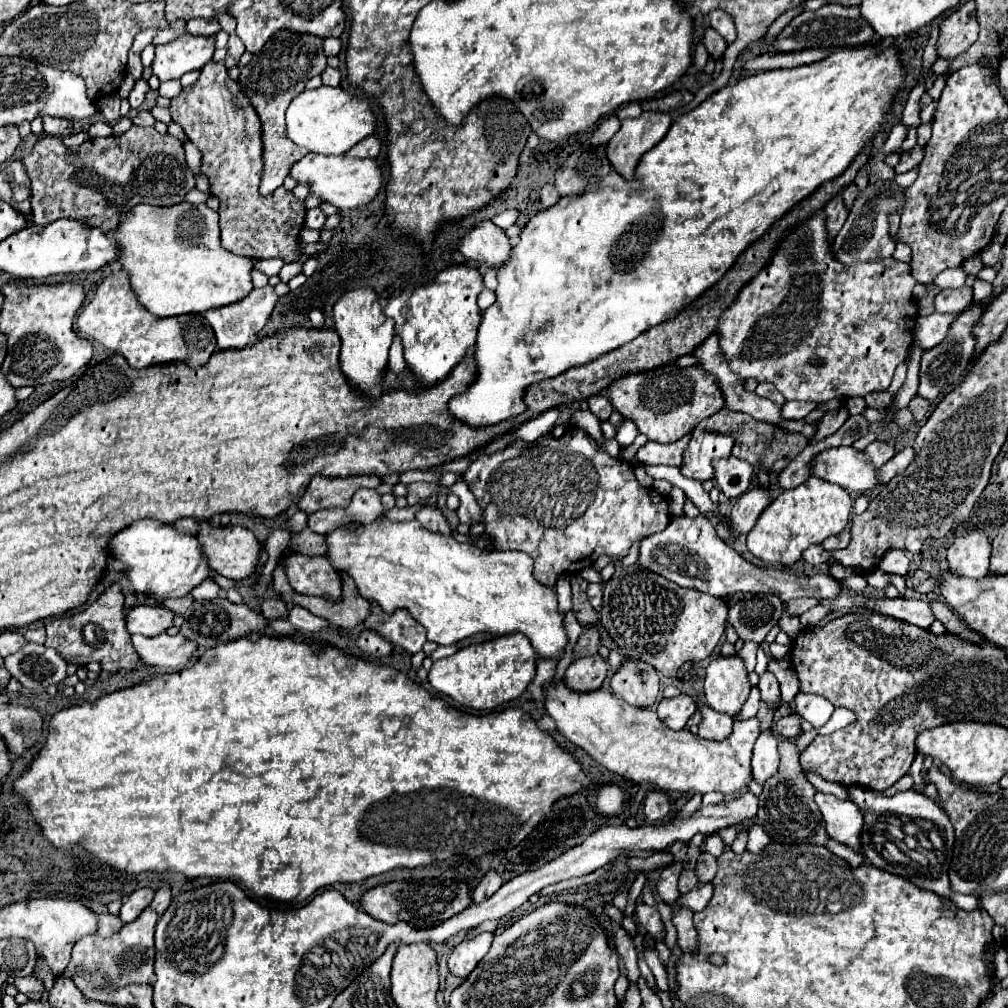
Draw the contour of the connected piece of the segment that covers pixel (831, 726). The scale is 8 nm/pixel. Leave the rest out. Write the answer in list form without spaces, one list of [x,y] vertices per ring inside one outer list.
[[[835,708],[828,722],[818,730],[818,733],[820,735],[830,735],[830,733],[834,733],[836,730],[842,729],[854,722],[855,719],[855,714],[850,710]]]

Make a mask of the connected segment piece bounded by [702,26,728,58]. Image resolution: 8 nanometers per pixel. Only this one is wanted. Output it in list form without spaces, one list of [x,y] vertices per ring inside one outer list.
[[[710,26],[704,28],[704,34],[702,34],[702,44],[706,46],[706,50],[714,56],[714,58],[720,58],[726,50],[726,42],[720,38],[720,34],[716,34]]]

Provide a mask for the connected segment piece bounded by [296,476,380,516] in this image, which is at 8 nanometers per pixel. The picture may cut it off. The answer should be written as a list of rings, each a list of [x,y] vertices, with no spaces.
[[[314,476],[304,496],[298,500],[298,510],[308,516],[318,510],[330,508],[348,508],[352,494],[360,488],[376,488],[380,478],[372,476],[348,476],[348,478],[326,478]]]

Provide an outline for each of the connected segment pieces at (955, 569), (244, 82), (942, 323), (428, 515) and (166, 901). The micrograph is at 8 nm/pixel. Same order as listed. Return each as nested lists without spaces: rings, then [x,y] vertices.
[[[968,532],[952,542],[948,548],[948,568],[956,576],[980,580],[988,574],[990,540],[984,532]]]
[[[276,34],[260,54],[254,54],[254,58],[242,66],[238,84],[242,86],[242,92],[248,94],[260,122],[262,122],[262,180],[260,180],[260,194],[268,196],[278,186],[282,186],[284,178],[288,176],[288,166],[292,162],[300,160],[308,150],[300,150],[286,138],[286,124],[284,124],[284,112],[294,96],[298,96],[308,78],[320,74],[326,68],[326,56],[322,52],[322,40],[312,38],[310,34]]]
[[[932,312],[930,316],[920,316],[916,322],[916,344],[922,350],[928,350],[944,340],[944,334],[948,332],[948,326],[952,324],[950,314],[938,314]]]
[[[422,508],[422,510],[416,514],[416,520],[418,520],[426,530],[440,532],[440,534],[450,534],[450,526],[448,526],[446,518],[444,518],[438,510]]]
[[[164,884],[158,892],[156,892],[156,896],[154,896],[154,900],[152,900],[152,904],[150,904],[150,908],[152,910],[156,910],[158,912],[158,916],[162,916],[164,912],[166,912],[166,908],[170,906],[170,886],[168,884]]]

